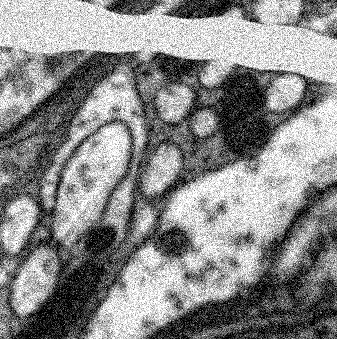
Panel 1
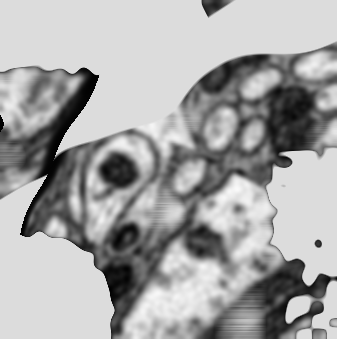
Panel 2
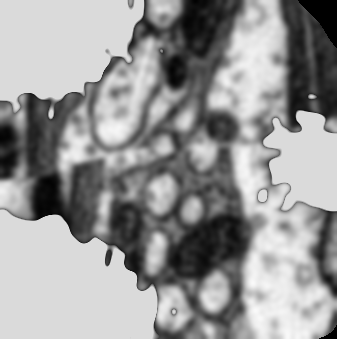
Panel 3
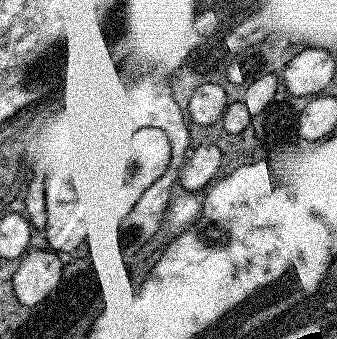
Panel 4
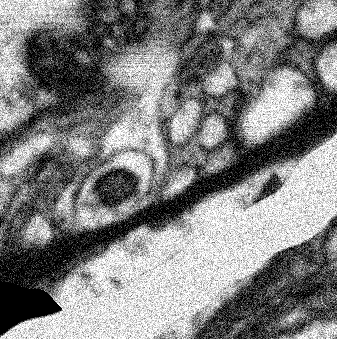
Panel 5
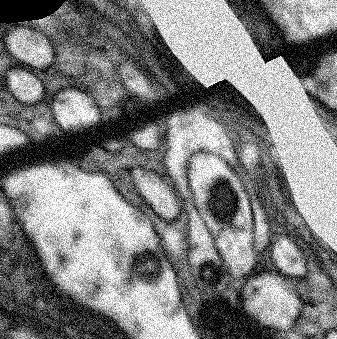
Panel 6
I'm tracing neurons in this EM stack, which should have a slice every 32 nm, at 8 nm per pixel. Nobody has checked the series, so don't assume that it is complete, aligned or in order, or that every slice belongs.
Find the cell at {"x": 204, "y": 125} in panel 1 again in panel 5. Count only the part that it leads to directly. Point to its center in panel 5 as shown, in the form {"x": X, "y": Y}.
{"x": 211, "y": 130}

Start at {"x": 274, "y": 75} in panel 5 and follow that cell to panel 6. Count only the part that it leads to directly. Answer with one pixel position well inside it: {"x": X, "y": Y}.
{"x": 75, "y": 113}

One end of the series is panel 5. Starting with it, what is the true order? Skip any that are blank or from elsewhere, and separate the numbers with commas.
5, 6, 2, 4, 3, 1

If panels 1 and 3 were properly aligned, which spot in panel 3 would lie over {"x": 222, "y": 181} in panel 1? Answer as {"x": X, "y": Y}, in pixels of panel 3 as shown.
{"x": 250, "y": 191}

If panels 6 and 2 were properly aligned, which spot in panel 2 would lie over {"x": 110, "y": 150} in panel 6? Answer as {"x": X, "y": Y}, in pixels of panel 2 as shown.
{"x": 252, "y": 152}

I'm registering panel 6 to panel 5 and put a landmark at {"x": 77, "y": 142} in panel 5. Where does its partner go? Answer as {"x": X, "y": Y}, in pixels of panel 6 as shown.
{"x": 250, "y": 149}

